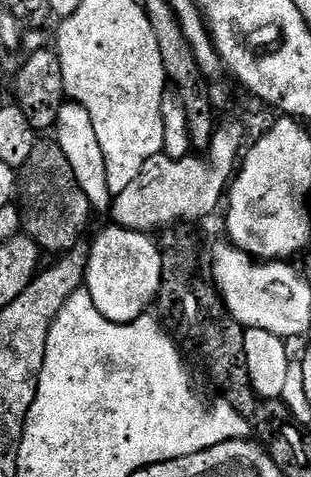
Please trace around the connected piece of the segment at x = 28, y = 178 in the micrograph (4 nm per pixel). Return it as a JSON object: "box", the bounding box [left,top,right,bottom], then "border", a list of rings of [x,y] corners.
{"box":[20,141,92,253],"border":[[[56,141],[35,142],[32,157],[28,157],[28,161],[20,169],[20,199],[21,195],[20,210],[25,234],[33,239],[43,252],[65,253],[83,242],[82,234],[90,223],[92,208],[84,189],[80,189],[80,181],[76,181],[76,173],[72,173],[72,165],[68,165],[68,157],[64,155],[64,149],[60,149]]]}

